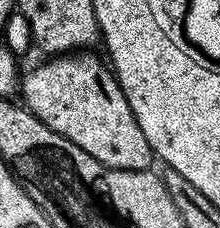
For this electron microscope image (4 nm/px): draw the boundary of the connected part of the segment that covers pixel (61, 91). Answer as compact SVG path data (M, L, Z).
M76 50L70 54L59 54L48 64L39 64L28 76L21 80L22 103L33 113L49 130L69 138L73 146L81 146L89 158L97 158L110 168L117 170L137 170L146 172L152 167L153 153L145 134L141 134L141 126L137 126L137 118L121 90L119 81L115 79L114 71L106 63L103 64L94 56L91 50Z

